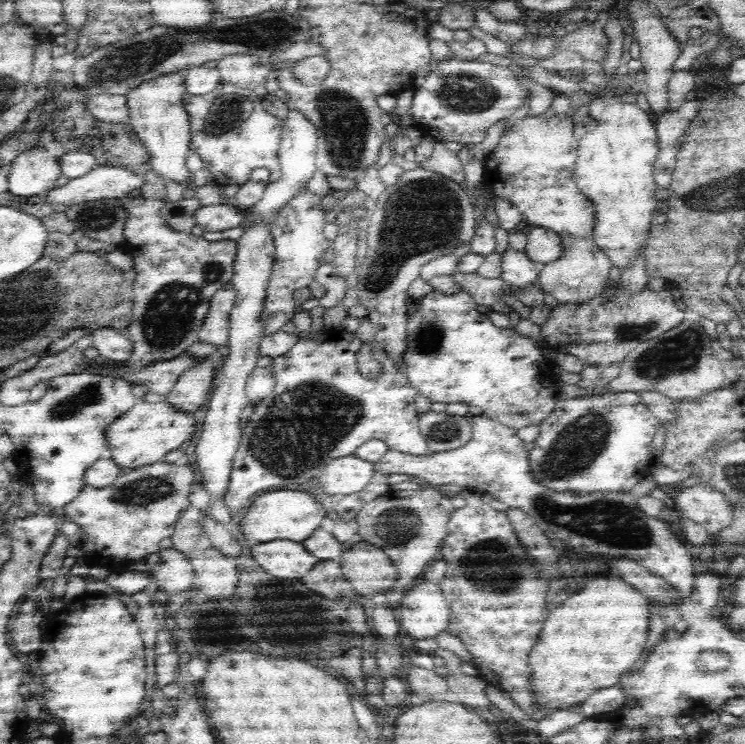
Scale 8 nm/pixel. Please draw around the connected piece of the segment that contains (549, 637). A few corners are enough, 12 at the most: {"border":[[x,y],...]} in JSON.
{"border":[[616,576],[554,608],[536,702],[568,710],[640,658],[650,602]]}

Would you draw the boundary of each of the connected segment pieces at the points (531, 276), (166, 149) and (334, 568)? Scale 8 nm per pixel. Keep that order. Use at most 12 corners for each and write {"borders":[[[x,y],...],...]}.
{"borders":[[[506,246],[502,281],[516,287],[538,280],[539,268],[525,252]],[[188,69],[126,92],[128,122],[165,181],[188,180]],[[318,562],[302,582],[324,598],[354,594],[341,563]]]}

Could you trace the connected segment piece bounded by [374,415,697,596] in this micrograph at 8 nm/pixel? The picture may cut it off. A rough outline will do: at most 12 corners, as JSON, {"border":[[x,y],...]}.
{"border":[[483,415],[448,452],[376,471],[490,492],[559,556],[626,558],[680,594],[694,550],[628,493],[554,492],[517,430]]}

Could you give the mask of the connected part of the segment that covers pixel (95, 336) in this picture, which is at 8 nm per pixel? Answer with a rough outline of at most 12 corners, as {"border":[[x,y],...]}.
{"border":[[101,328],[91,335],[102,360],[123,361],[133,352],[127,330]]}

